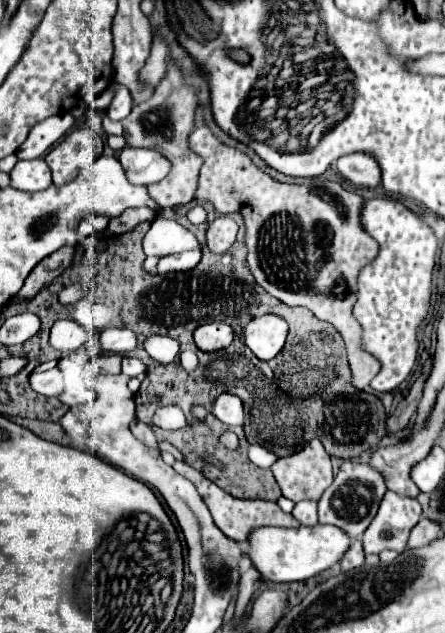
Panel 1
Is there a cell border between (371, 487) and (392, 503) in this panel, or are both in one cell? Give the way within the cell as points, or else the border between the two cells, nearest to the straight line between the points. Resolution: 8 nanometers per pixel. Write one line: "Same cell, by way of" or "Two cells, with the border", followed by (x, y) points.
Two cells, with the border (361, 539), (367, 527), (369, 527), (375, 515), (377, 515), (380, 502), (388, 490)

